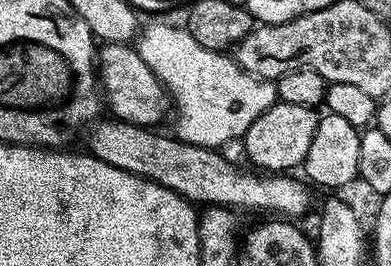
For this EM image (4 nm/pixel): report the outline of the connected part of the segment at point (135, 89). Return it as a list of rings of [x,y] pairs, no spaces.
[[[110,42],[98,50],[98,85],[103,101],[112,109],[113,119],[147,126],[159,127],[160,121],[170,114],[170,95],[154,76],[150,64],[142,60],[135,45],[127,42]]]

